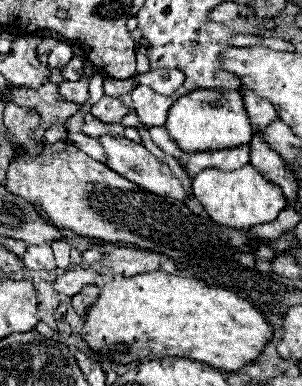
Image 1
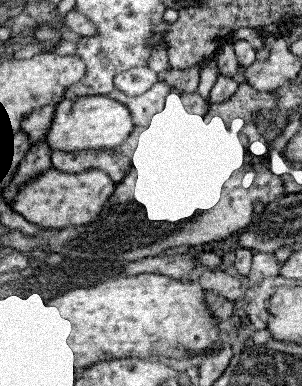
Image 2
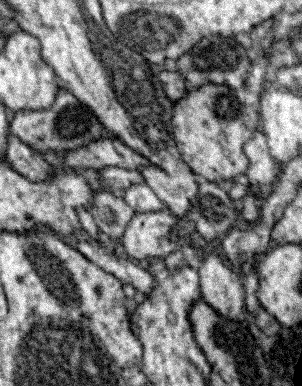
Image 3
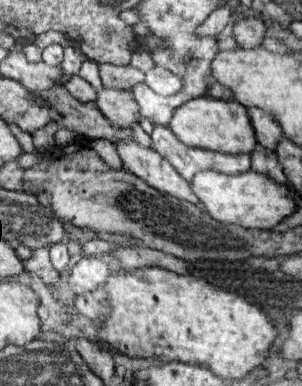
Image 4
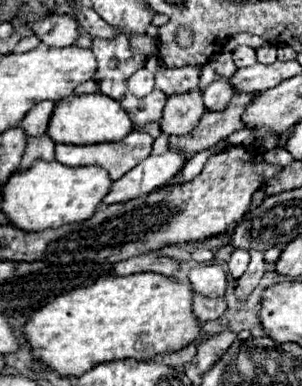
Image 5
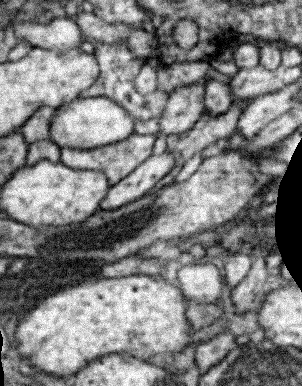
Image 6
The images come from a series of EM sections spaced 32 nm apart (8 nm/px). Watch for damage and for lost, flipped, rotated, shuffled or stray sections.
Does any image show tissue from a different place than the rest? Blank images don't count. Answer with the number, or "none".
3

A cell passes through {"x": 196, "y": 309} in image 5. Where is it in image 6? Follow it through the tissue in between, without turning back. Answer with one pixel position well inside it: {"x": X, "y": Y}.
{"x": 198, "y": 315}

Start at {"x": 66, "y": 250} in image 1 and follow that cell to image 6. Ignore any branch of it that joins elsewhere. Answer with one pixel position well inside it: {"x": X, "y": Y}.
{"x": 239, "y": 265}

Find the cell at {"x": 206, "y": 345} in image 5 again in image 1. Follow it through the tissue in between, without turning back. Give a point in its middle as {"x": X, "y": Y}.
{"x": 94, "y": 376}

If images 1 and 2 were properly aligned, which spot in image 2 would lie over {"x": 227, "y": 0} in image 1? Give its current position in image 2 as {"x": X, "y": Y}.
{"x": 73, "y": 9}

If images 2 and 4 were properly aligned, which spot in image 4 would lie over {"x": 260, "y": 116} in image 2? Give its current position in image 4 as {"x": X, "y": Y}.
{"x": 41, "y": 112}

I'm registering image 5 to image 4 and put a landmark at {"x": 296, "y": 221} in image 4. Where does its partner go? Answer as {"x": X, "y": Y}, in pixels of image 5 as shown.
{"x": 4, "y": 220}

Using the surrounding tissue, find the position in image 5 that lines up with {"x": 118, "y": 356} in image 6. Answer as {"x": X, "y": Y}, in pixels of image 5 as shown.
{"x": 121, "y": 361}

